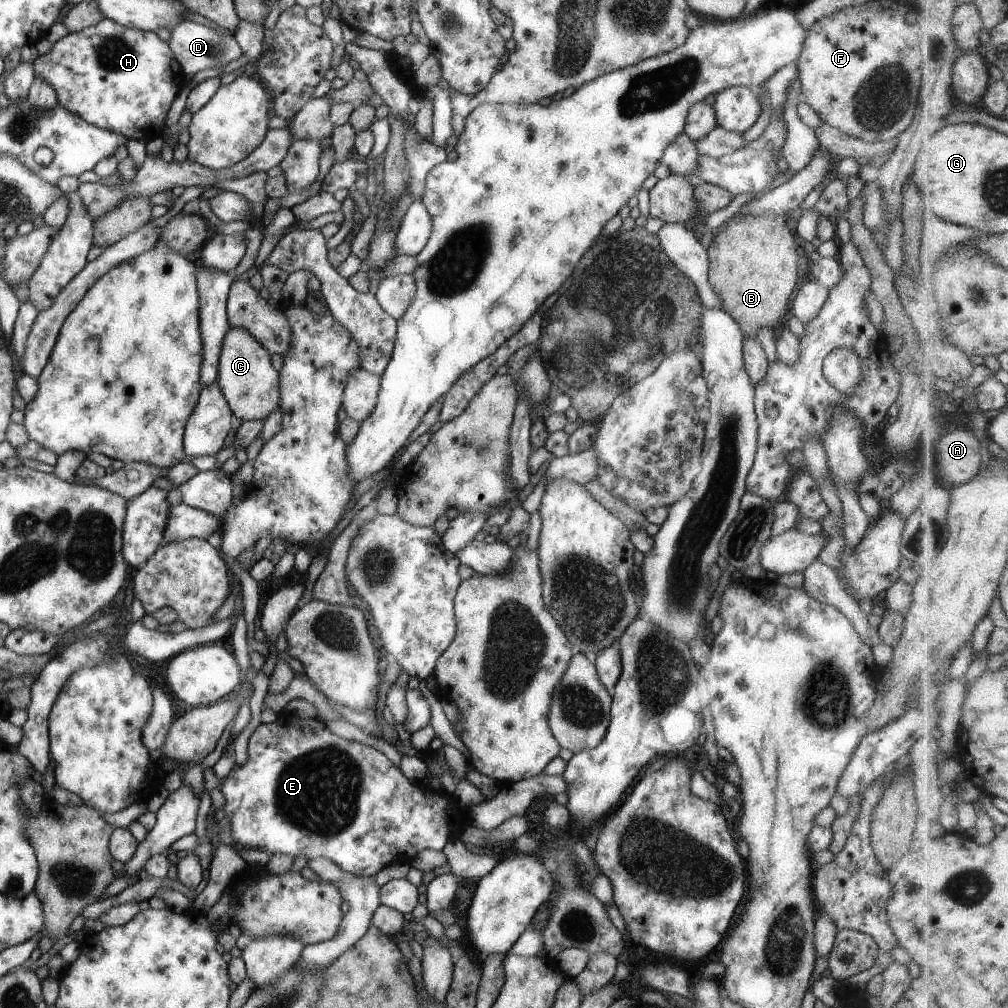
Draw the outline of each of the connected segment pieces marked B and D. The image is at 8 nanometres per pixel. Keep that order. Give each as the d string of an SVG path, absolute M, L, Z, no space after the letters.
M761 213L758 215L733 215L712 236L709 246L706 248L708 256L708 281L721 299L722 308L729 316L739 323L753 326L754 331L749 333L755 336L756 328L765 326L768 329L781 329L784 320L789 313L789 296L795 288L797 280L795 268L797 268L797 254L794 234L789 230L785 214L772 215Z
M185 20L178 22L170 30L168 47L171 49L176 61L180 64L185 76L193 75L204 68L219 66L219 64L225 66L242 52L233 36L228 37L215 32L215 29L211 27Z

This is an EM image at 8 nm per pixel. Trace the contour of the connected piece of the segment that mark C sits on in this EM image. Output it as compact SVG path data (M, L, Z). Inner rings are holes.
M230 327L221 345L216 383L230 411L242 421L264 420L278 408L278 372L269 363L270 354L245 329Z

